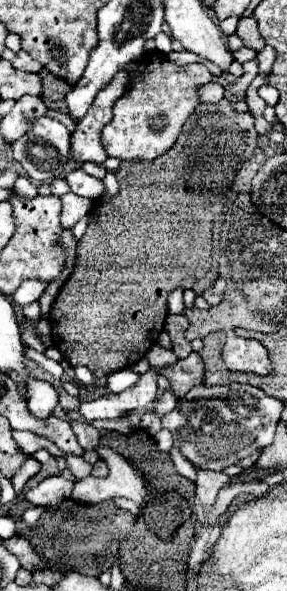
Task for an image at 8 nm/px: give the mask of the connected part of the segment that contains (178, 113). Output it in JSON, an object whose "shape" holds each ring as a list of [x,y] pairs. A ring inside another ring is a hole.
{"shape":[[[149,52],[143,60],[143,78],[115,102],[113,120],[101,132],[101,144],[111,158],[119,160],[155,160],[177,140],[185,120],[199,106],[197,90],[213,82],[205,64],[177,66],[161,52]]]}

